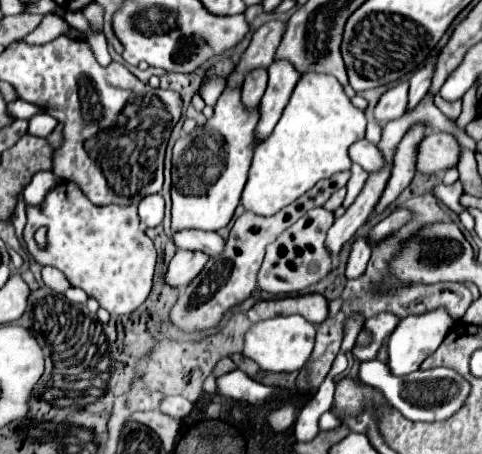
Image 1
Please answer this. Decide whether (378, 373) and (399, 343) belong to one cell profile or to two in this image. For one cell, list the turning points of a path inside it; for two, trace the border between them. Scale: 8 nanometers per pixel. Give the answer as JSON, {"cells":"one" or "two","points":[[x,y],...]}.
{"cells":"two","points":[[385,361],[386,366],[389,368],[389,371],[394,376],[405,376],[406,374],[410,374],[410,372],[415,372],[416,370],[421,369]]}

